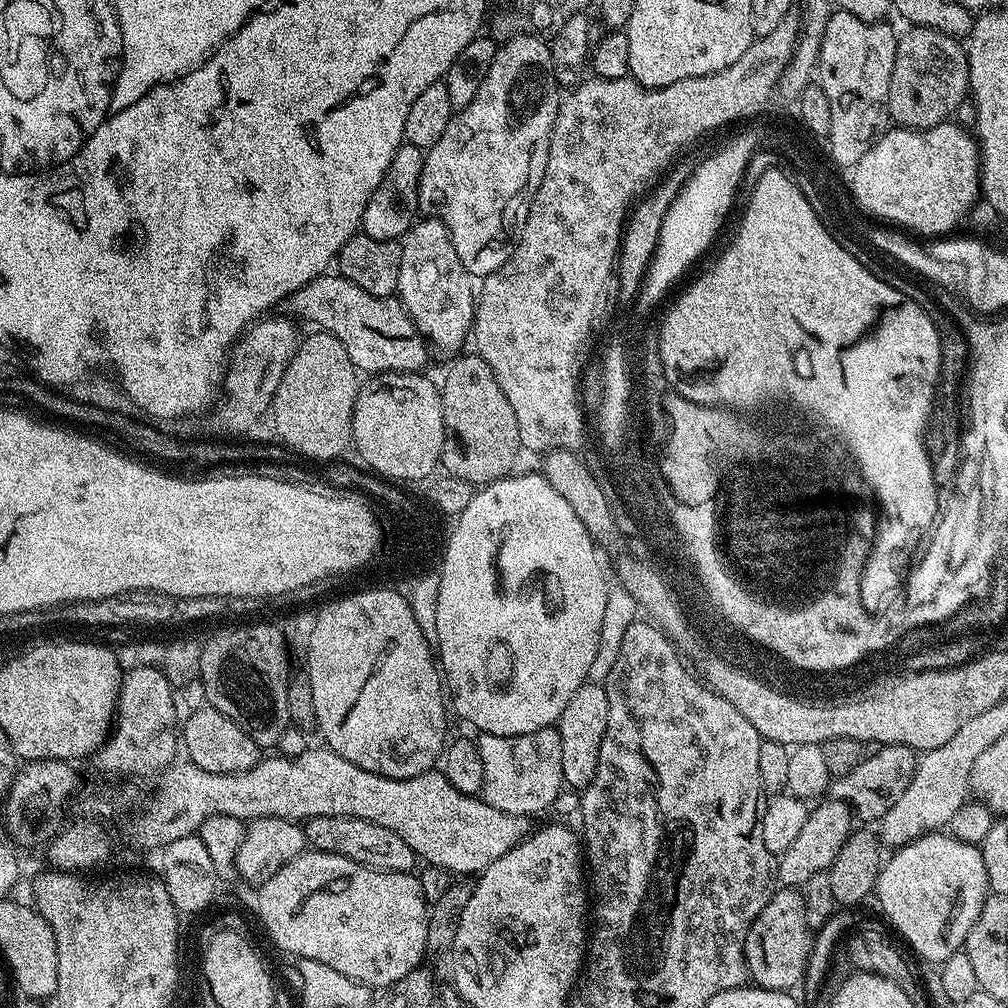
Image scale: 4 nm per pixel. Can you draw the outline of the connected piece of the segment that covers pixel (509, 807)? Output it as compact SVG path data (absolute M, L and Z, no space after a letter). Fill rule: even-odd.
M553 726L538 730L538 734L526 734L522 738L494 738L485 736L479 741L482 754L482 774L484 791L482 799L490 806L515 816L531 817L532 812L544 812L560 796L560 788L565 787L562 778L562 734Z

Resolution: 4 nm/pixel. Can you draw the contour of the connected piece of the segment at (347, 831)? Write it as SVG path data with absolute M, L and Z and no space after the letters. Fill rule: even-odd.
M320 815L305 823L306 841L311 849L320 852L338 854L350 858L370 869L382 872L409 872L417 865L416 853L406 845L392 830L365 819L350 818L344 815Z

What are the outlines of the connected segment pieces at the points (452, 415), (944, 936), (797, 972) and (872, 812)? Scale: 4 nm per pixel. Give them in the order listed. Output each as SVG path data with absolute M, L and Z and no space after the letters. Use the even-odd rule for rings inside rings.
M471 351L447 369L443 376L444 385L441 383L438 388L440 394L438 464L449 472L452 480L462 480L473 486L491 486L507 473L504 471L511 466L516 451L521 451L522 448L518 430L514 427L514 414L510 414L510 405L506 402L506 394L502 394L498 374L494 374L494 366L490 366L490 362L486 362L486 358Z
M947 831L925 832L909 844L891 853L892 857L883 861L876 879L874 900L880 903L884 911L883 919L893 929L900 931L899 939L909 944L924 960L942 962L964 947L964 940L970 934L974 922L982 914L982 906L990 895L986 878L986 862L982 862L982 854L975 844L967 844L954 838Z
M792 886L777 887L766 906L762 906L762 914L754 918L744 939L744 957L751 983L775 992L795 989L795 984L804 980L804 972L808 969L812 942L803 891Z
M886 744L877 747L877 752L865 755L861 764L854 766L850 774L837 776L831 781L830 792L837 800L846 801L853 813L864 820L878 822L902 798L906 786L910 786L910 778L914 778L914 770L918 759L917 753L907 744Z

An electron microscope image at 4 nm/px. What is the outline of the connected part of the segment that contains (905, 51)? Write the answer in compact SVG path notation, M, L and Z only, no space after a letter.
M905 23L892 41L892 69L888 79L888 110L893 121L920 125L949 115L969 95L972 79L965 38L939 27Z

